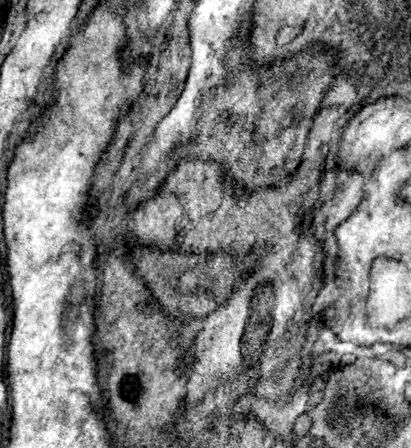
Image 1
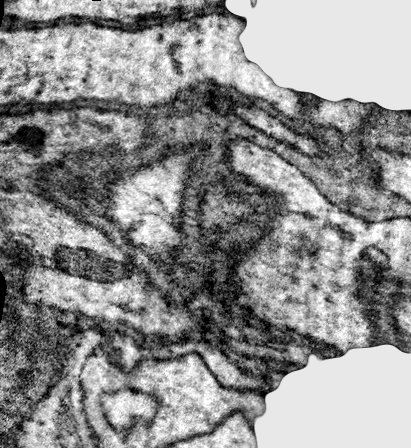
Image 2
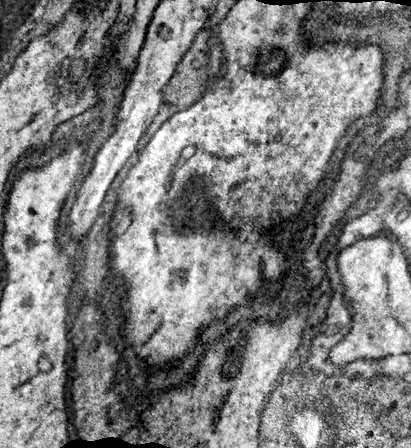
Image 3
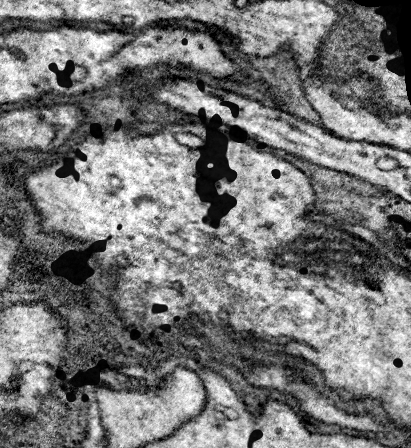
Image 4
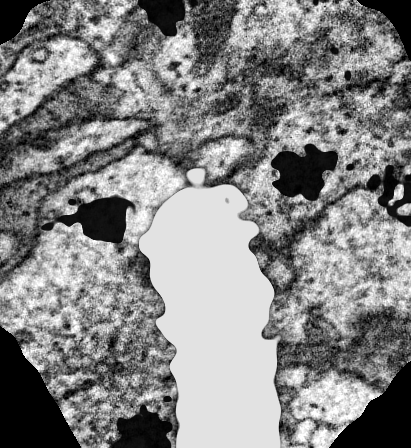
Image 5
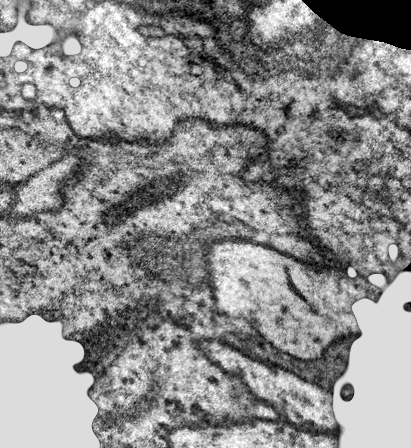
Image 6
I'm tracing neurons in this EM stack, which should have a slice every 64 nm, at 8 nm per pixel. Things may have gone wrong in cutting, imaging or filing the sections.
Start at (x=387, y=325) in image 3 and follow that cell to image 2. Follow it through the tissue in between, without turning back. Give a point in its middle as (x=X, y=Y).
(x=192, y=402)

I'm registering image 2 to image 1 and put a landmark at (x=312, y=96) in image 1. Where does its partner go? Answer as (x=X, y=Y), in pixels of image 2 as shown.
(x=329, y=335)

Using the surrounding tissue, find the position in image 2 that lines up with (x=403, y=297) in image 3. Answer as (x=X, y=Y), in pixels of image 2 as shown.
(x=158, y=431)

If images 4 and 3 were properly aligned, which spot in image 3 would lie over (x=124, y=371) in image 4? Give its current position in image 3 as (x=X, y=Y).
(x=342, y=322)

